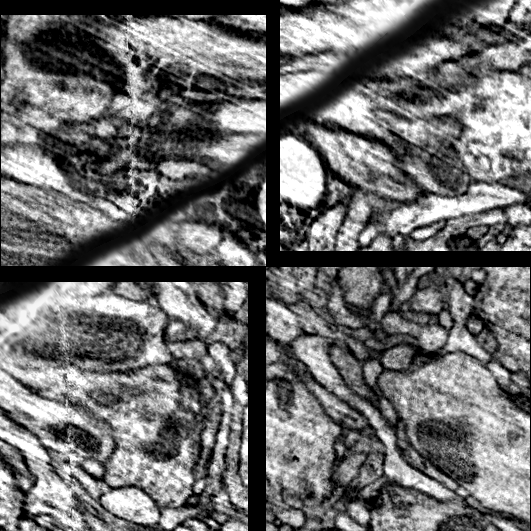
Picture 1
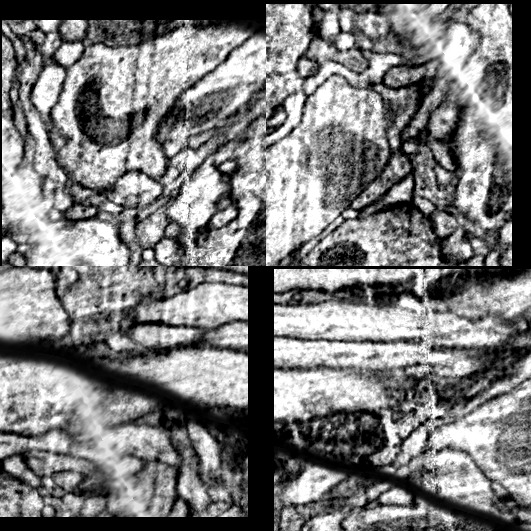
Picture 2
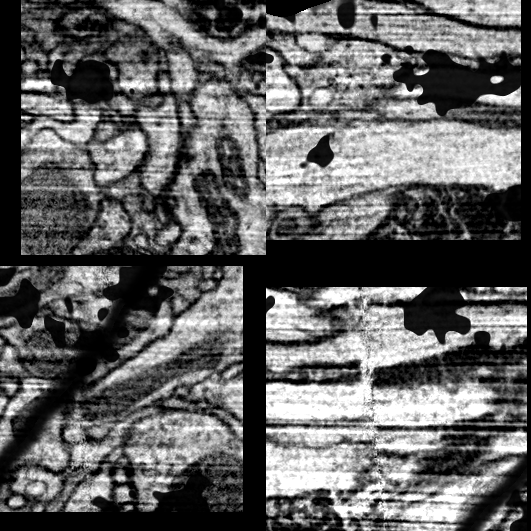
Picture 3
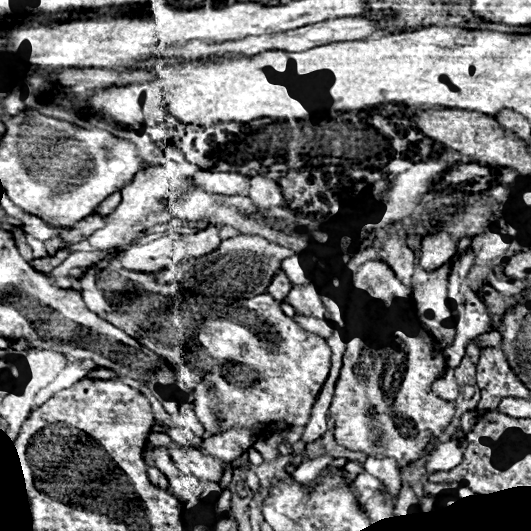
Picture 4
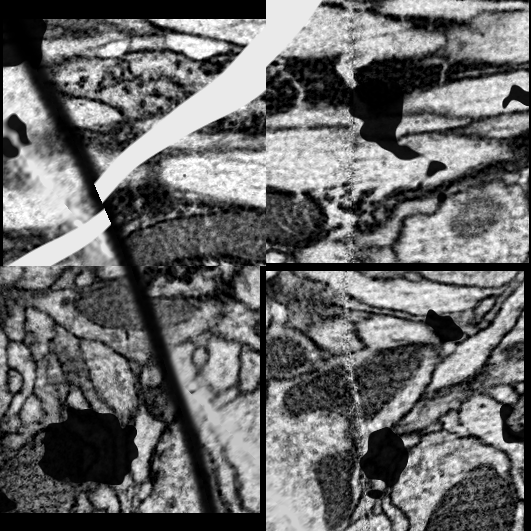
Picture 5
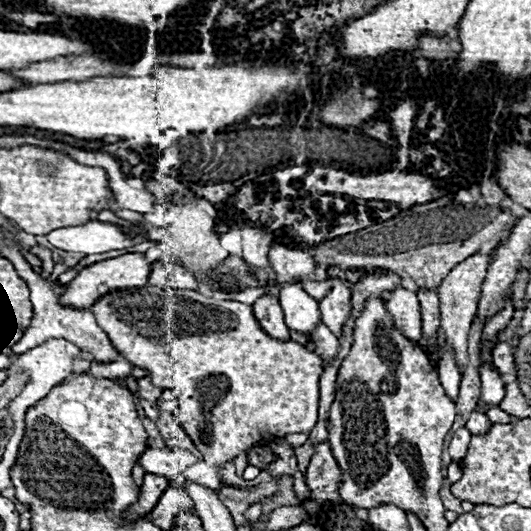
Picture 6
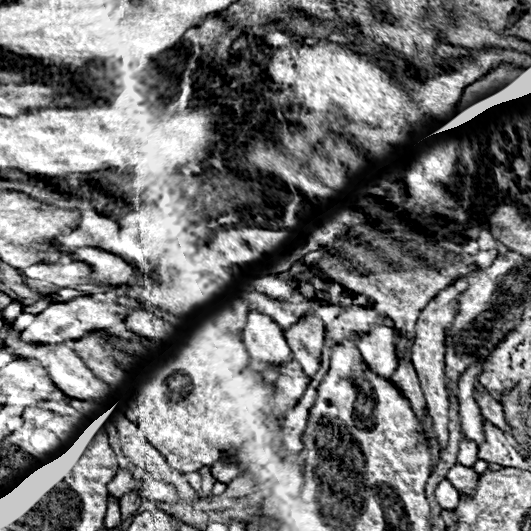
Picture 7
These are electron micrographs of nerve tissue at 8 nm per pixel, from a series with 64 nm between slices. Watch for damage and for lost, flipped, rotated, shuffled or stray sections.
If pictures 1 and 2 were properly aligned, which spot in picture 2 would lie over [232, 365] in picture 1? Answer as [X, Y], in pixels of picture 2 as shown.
[22, 53]

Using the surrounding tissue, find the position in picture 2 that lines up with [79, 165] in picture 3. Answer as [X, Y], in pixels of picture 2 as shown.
[369, 113]

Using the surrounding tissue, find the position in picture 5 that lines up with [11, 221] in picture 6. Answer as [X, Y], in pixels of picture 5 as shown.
[514, 275]

